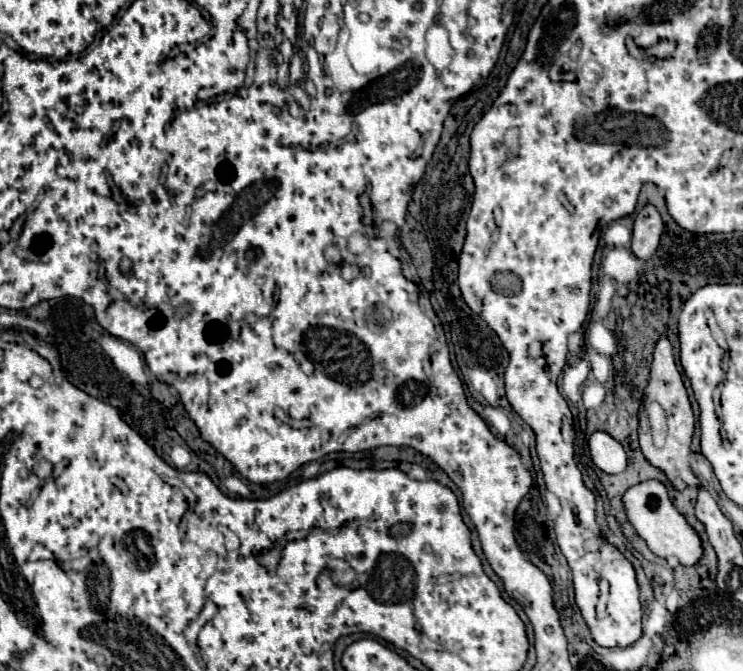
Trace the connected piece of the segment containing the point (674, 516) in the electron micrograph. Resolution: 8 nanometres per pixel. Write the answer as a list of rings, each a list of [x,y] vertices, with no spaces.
[[[644,481],[630,487],[622,495],[622,505],[628,521],[636,533],[646,541],[648,549],[658,557],[676,555],[682,565],[694,565],[702,557],[702,545],[696,531],[686,523],[686,519],[676,511],[674,503],[668,497],[666,487],[660,481]]]

